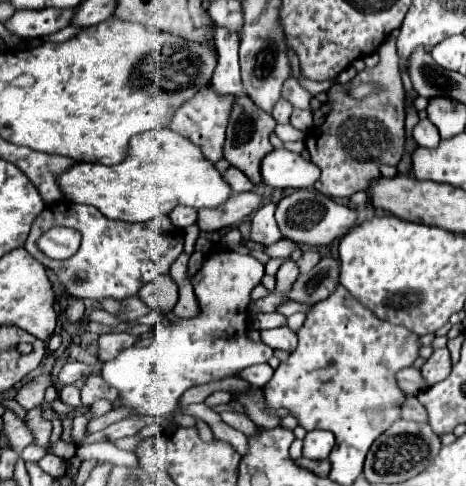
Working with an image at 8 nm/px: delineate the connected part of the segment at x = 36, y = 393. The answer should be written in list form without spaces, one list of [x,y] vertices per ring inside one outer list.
[[[42,373],[38,377],[34,377],[32,381],[28,381],[26,385],[22,385],[18,389],[16,401],[24,407],[24,409],[34,409],[40,403],[44,403],[44,393],[46,389],[52,385],[52,375],[50,373]]]

